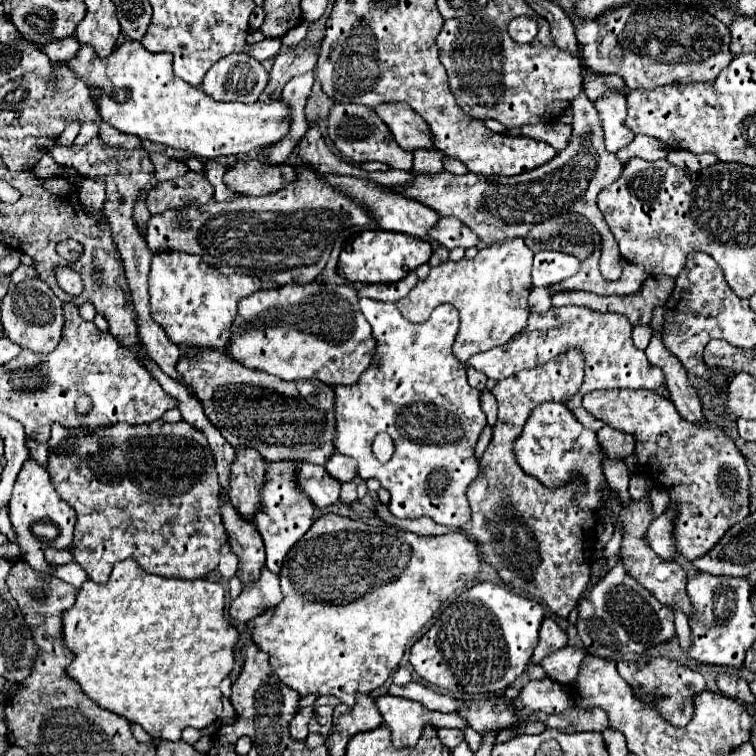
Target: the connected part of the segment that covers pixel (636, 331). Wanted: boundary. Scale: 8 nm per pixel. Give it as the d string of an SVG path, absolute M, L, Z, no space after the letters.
M637 325L633 327L632 340L635 346L639 346L641 350L645 350L651 342L652 331L649 325Z

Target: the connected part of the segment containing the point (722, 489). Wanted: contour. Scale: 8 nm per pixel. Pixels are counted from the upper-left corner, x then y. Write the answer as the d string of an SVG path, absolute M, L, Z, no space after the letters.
M595 390L583 398L583 406L609 426L635 434L635 452L639 454L639 464L643 470L661 468L657 482L667 488L671 502L679 504L679 516L675 518L675 544L691 562L705 556L733 524L749 516L749 470L745 458L735 442L717 424L687 424L671 400L647 390Z

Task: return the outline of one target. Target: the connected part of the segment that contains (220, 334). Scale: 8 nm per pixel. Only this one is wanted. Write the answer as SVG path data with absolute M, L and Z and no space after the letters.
M159 252L151 258L151 318L179 348L205 346L223 350L231 342L231 326L237 318L237 302L259 290L261 280L257 276L219 274L195 254Z

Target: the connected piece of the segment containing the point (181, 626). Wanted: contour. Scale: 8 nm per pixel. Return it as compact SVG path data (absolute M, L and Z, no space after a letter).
M127 558L123 562L117 562L113 566L113 572L109 576L107 584L91 584L87 580L79 592L77 592L77 602L71 610L63 614L63 638L71 652L75 652L75 660L67 668L67 674L81 684L83 692L101 708L111 710L123 718L127 718L131 724L137 722L143 726L143 730L151 736L161 736L165 740L179 740L181 730L187 726L193 728L207 728L221 716L221 690L219 684L223 678L227 678L235 666L235 646L239 644L239 630L225 618L225 590L219 582L211 582L207 578L197 578L197 580L181 580L181 578L161 578L155 574L145 572L135 560Z

